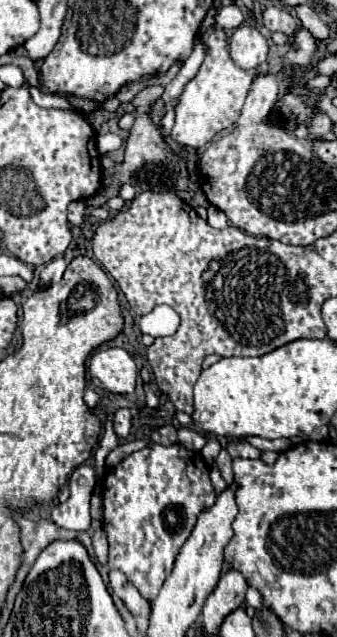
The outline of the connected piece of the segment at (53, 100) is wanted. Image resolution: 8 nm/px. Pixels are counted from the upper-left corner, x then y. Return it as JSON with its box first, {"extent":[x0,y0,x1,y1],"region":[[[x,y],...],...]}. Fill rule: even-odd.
{"extent":[31,87,73,110],"region":[[[34,87],[34,95],[31,95],[33,102],[41,108],[57,108],[57,110],[73,110],[73,106],[69,104],[67,98],[57,95],[48,95],[42,93],[38,88]]]}

